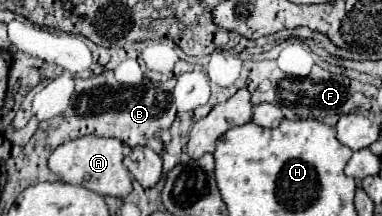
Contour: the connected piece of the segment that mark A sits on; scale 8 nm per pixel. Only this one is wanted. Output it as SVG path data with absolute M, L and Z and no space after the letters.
M84 135L80 139L68 141L60 145L48 159L48 167L62 181L72 185L82 185L94 193L110 195L110 197L126 197L132 191L130 171L122 163L124 159L124 143L120 139L106 139L98 135Z

